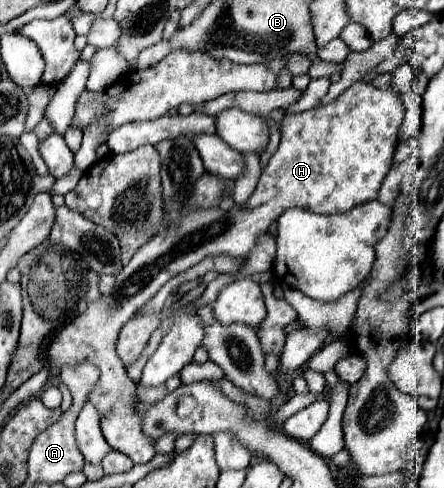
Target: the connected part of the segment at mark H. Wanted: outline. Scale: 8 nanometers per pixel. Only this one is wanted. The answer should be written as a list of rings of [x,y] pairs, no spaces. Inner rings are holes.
[[[356,81],[340,97],[336,97],[334,101],[330,101],[322,107],[302,111],[302,113],[284,115],[280,145],[278,145],[276,153],[270,157],[268,167],[262,169],[260,181],[254,189],[254,195],[248,199],[246,205],[242,205],[242,207],[234,205],[230,211],[222,211],[218,207],[214,207],[210,211],[192,211],[186,217],[182,217],[176,225],[158,233],[154,239],[144,243],[134,253],[134,257],[130,259],[128,265],[122,267],[122,271],[116,275],[114,291],[110,295],[100,295],[94,303],[88,303],[84,313],[74,317],[68,325],[64,325],[62,329],[58,329],[52,335],[52,339],[48,341],[48,345],[44,349],[46,361],[52,367],[64,369],[64,367],[76,365],[80,361],[90,361],[100,369],[100,377],[98,377],[96,385],[92,387],[88,401],[98,409],[98,413],[102,417],[102,423],[100,423],[102,433],[114,451],[128,455],[134,463],[148,463],[156,455],[154,441],[146,439],[146,435],[142,435],[142,425],[140,425],[142,421],[134,411],[134,407],[138,403],[136,383],[126,375],[126,367],[116,353],[118,333],[124,327],[124,323],[142,305],[146,305],[160,291],[160,287],[164,283],[168,283],[174,275],[190,269],[206,255],[246,257],[256,247],[258,237],[262,233],[266,233],[270,223],[276,221],[286,209],[302,207],[302,209],[308,209],[314,213],[330,215],[330,213],[348,211],[348,209],[356,207],[358,203],[366,203],[370,199],[376,199],[378,189],[380,189],[386,173],[392,167],[392,159],[394,159],[394,151],[396,151],[396,143],[398,143],[398,131],[400,131],[404,116],[405,107],[402,105],[402,101],[390,89],[378,89],[372,83],[364,83],[364,81]]]

